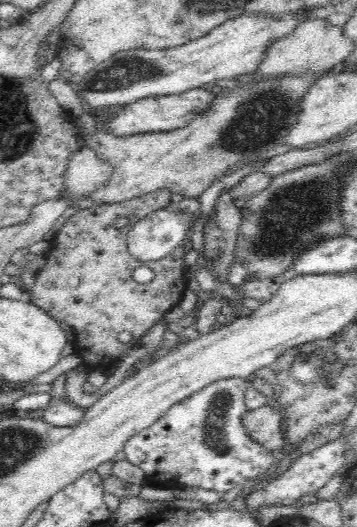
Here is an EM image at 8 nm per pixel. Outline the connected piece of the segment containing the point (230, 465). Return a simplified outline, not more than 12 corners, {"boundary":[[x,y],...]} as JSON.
{"boundary":[[218,379],[132,435],[160,488],[227,492],[266,474],[242,424],[249,380]]}

